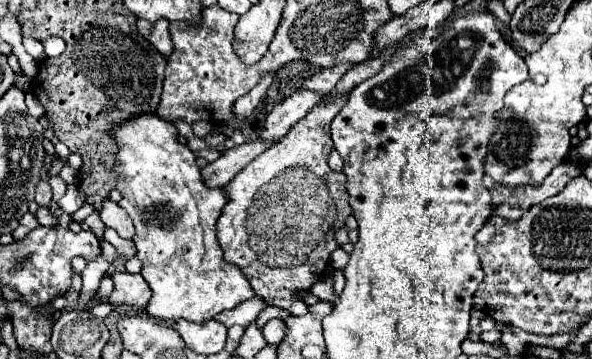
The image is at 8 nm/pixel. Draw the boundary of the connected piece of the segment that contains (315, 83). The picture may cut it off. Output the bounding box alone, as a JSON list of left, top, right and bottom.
[302,64,352,98]

